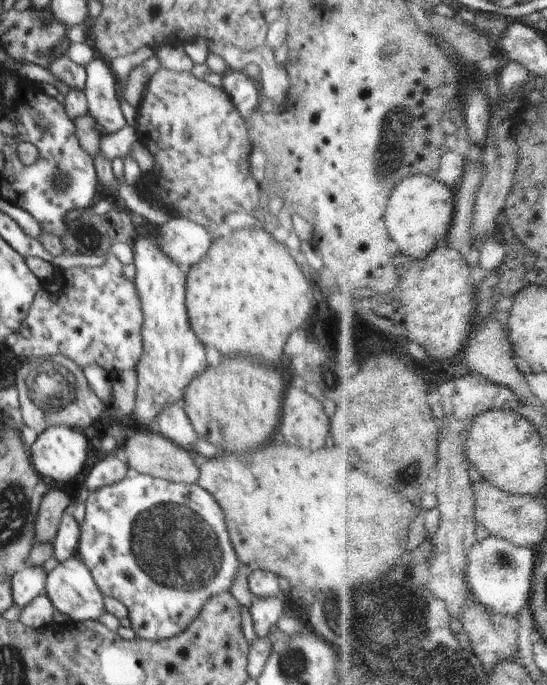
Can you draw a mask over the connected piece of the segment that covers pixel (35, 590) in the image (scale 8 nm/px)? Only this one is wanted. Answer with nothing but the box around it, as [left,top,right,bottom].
[11,566,47,608]

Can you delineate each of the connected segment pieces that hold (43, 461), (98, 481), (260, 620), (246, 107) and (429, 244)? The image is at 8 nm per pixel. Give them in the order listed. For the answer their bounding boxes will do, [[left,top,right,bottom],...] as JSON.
[[30,423,88,482],[86,456,129,492],[249,595,286,638],[222,70,261,118],[386,173,458,260]]

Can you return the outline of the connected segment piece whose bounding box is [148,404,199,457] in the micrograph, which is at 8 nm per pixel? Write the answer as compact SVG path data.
M172 404L164 408L156 416L156 420L152 420L148 430L163 434L174 444L180 445L198 457L195 446L199 437L181 404Z

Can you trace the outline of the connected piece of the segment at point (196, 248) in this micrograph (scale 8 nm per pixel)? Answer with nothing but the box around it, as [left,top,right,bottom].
[156,216,213,266]

